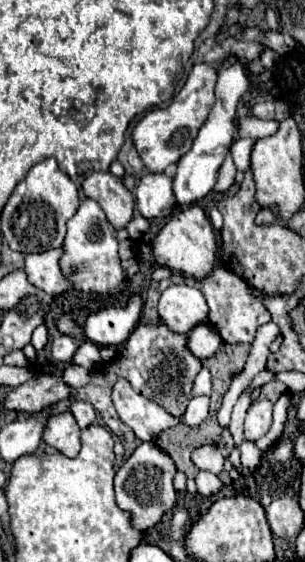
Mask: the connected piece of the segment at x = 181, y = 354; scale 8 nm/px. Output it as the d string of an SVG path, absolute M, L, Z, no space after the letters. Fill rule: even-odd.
M162 320L158 322L158 326L146 326L146 324L138 324L138 328L130 334L130 338L126 340L126 346L122 348L120 356L108 364L102 364L96 368L96 372L92 374L92 382L84 388L74 390L74 398L76 400L86 400L90 404L94 404L94 408L98 408L98 412L102 414L106 426L124 442L132 442L136 440L134 432L118 418L110 392L112 386L116 384L118 378L126 378L134 392L154 400L156 404L160 404L168 414L172 416L184 416L184 410L188 406L190 400L190 390L192 390L192 382L196 378L196 374L200 372L202 364L196 364L196 356L190 354L190 350L186 348L186 338L188 334L174 334L166 328L166 324L162 324Z

